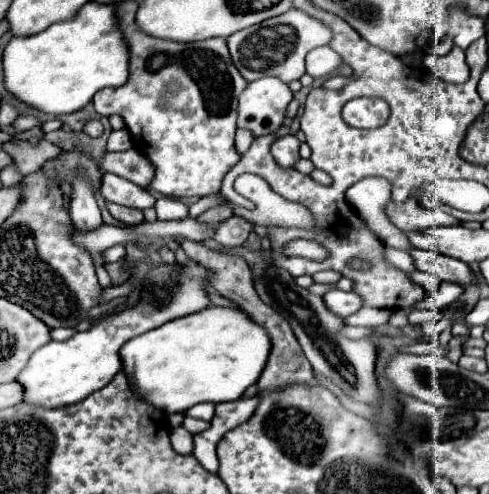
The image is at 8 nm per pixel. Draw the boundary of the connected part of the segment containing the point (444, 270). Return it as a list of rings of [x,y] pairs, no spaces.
[[[409,249],[407,253],[411,255],[417,271],[427,271],[427,273],[437,275],[443,281],[453,281],[453,283],[473,281],[473,273],[469,265],[465,265],[459,259],[453,259],[435,251],[423,251],[423,249]]]

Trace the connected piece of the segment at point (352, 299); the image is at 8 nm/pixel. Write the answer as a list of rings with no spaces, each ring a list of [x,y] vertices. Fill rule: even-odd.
[[[333,289],[325,295],[325,301],[327,301],[327,305],[331,305],[331,311],[337,317],[349,317],[351,313],[355,313],[357,309],[363,307],[363,299],[353,291]]]

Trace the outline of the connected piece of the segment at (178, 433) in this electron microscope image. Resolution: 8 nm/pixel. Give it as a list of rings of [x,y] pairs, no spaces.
[[[179,426],[170,431],[169,439],[173,449],[183,455],[191,454],[193,450],[193,436],[185,428]]]

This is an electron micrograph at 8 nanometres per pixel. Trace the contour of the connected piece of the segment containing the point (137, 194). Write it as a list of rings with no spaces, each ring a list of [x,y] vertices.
[[[105,173],[103,175],[103,183],[101,183],[101,193],[107,201],[123,205],[123,207],[133,207],[133,209],[149,209],[155,203],[155,197],[147,191],[141,189],[139,185],[117,177],[113,173]]]

